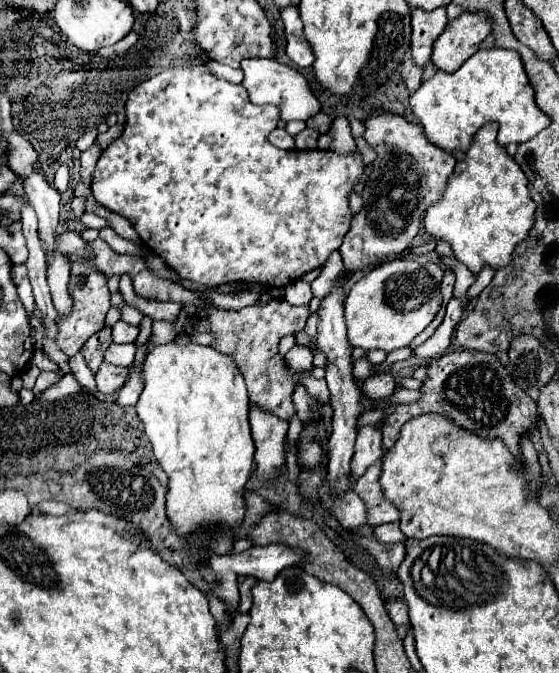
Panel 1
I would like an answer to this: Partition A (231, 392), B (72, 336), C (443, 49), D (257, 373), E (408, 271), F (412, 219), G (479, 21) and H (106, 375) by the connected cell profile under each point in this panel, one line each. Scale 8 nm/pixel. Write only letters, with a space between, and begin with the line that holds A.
A
B
C G
D
E
F
H

